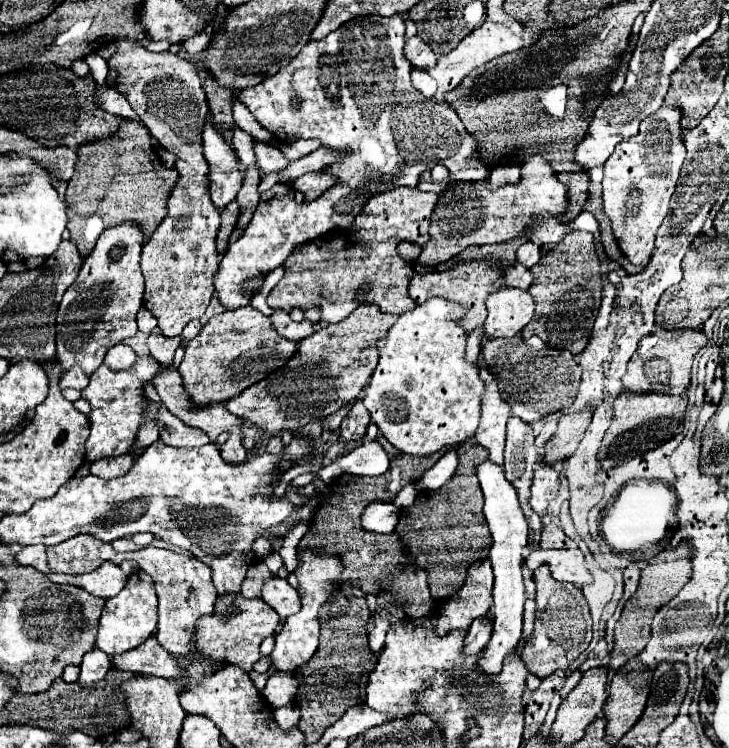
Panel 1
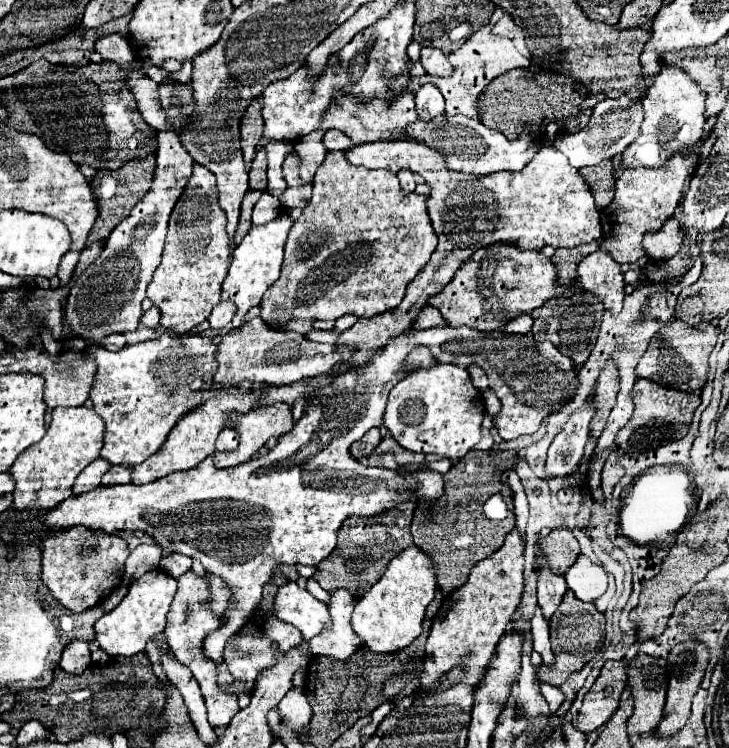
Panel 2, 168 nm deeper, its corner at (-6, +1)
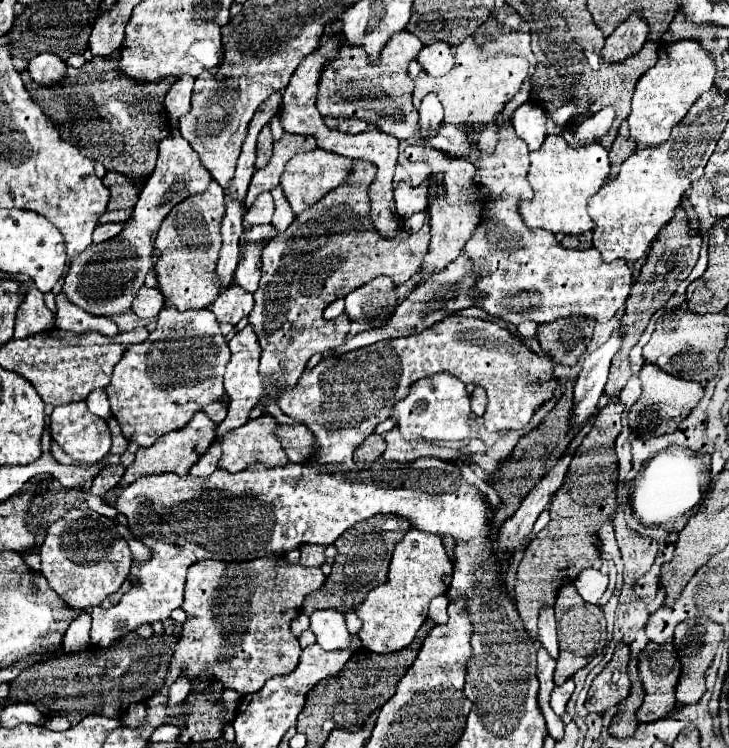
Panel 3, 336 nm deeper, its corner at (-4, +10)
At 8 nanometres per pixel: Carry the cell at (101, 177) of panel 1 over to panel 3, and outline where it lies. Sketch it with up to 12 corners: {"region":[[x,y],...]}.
{"region":[[109,172],[111,190],[105,222],[127,222],[137,202],[137,184]]}

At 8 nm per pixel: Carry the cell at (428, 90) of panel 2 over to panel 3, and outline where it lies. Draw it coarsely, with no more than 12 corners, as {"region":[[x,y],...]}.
{"region":[[435,94],[419,106],[421,132],[433,132],[443,124],[443,108]]}

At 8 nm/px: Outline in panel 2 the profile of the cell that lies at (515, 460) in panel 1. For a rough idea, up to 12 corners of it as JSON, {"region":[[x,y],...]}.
{"region":[[535,543],[537,599],[547,619],[561,603],[567,583],[553,573]]}

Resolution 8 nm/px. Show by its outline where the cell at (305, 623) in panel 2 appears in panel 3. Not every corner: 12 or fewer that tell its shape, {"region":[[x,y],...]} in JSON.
{"region":[[337,610],[313,612],[311,630],[323,650],[351,648]]}

